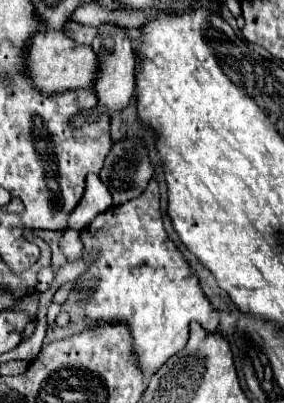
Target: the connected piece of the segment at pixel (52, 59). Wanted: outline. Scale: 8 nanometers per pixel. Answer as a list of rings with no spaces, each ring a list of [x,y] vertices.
[[[64,31],[38,33],[26,53],[26,71],[34,85],[46,93],[58,93],[66,89],[94,85],[94,73],[98,73],[98,57],[90,45],[82,45],[64,35]]]

